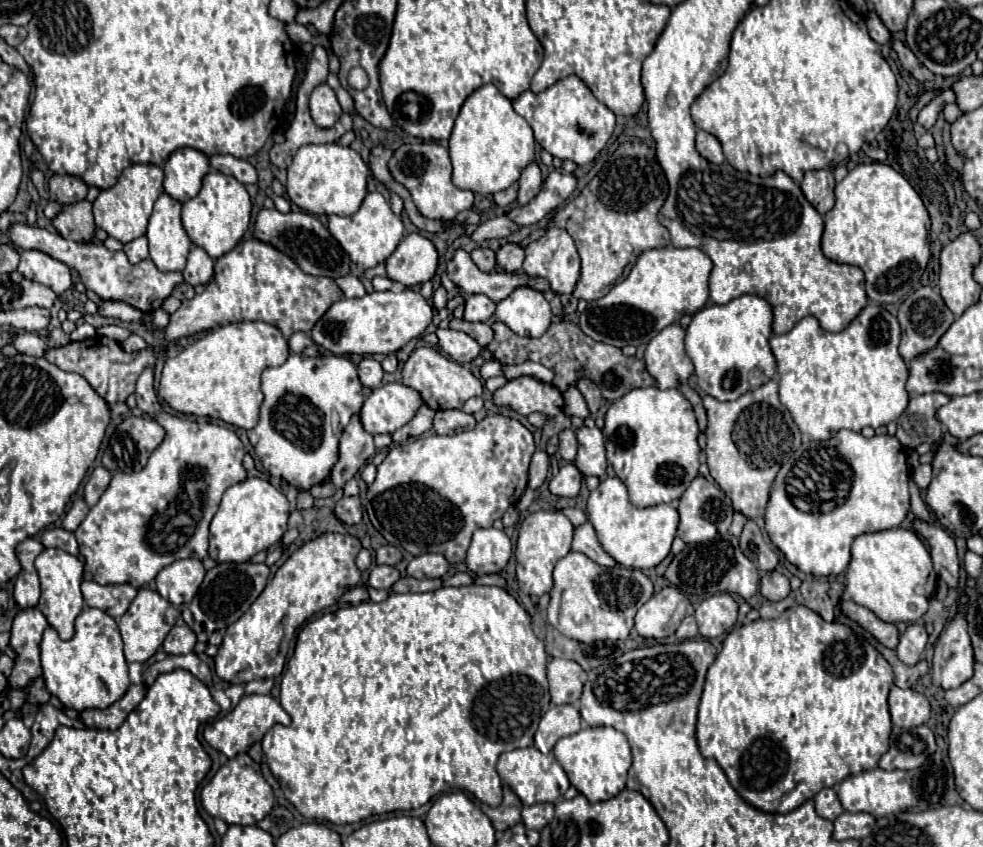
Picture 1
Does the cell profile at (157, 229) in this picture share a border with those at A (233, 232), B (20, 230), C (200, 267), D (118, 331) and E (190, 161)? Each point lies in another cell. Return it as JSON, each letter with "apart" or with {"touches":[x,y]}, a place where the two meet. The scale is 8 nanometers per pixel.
{"A":{"touches":[183,225]},"B":{"touches":[162,270]},"C":{"touches":[186,258]},"D":"apart","E":{"touches":[173,198]}}

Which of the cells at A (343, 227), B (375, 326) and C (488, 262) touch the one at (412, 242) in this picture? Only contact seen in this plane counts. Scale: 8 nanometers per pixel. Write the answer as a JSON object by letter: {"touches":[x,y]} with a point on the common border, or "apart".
{"A":{"touches":[395,248]},"B":{"touches":[408,287]},"C":"apart"}

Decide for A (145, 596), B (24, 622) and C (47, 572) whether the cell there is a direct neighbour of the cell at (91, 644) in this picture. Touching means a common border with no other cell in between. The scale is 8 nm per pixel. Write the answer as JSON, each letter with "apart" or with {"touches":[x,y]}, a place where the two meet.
{"A":{"touches":[122,641]},"B":{"touches":[40,652]},"C":{"touches":[74,628]}}

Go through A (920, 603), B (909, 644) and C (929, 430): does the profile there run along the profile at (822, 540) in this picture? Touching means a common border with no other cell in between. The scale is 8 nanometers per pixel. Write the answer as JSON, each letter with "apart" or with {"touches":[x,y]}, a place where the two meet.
{"A":{"touches":[862,534]},"B":"apart","C":{"touches":[901,443]}}

